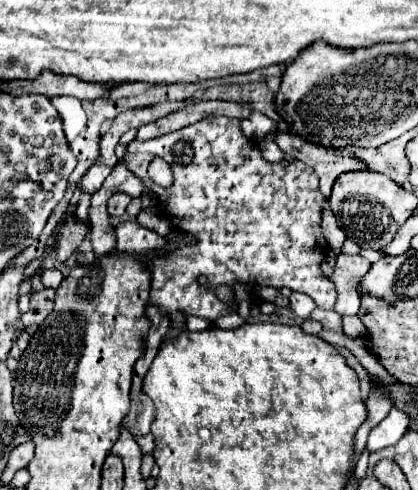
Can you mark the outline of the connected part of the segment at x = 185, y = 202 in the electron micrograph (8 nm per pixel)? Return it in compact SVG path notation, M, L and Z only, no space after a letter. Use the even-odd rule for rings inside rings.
M212 117L198 121L194 125L188 125L180 131L154 137L150 141L132 141L120 159L120 163L126 163L128 171L132 171L142 183L152 189L160 203L166 207L166 215L170 223L176 229L184 229L184 233L192 235L196 239L194 245L184 245L176 251L172 251L172 261L152 261L148 267L152 271L152 289L150 289L150 303L160 307L162 313L176 313L182 311L186 315L198 315L204 319L216 321L222 317L228 309L216 293L214 287L218 285L234 285L234 283L246 283L250 289L254 285L262 287L288 287L292 291L306 293L314 299L314 303L320 309L332 309L336 303L336 289L332 281L322 277L320 261L328 253L328 243L322 235L322 205L324 197L320 197L318 191L318 177L314 173L306 173L306 165L302 161L290 161L282 159L278 163L270 163L262 157L256 141L248 139L242 133L240 121L232 121L230 117ZM162 157L172 173L174 183L172 187L160 187L152 183L148 177L148 165L152 159ZM204 275L212 289L206 291L196 283L196 277Z

